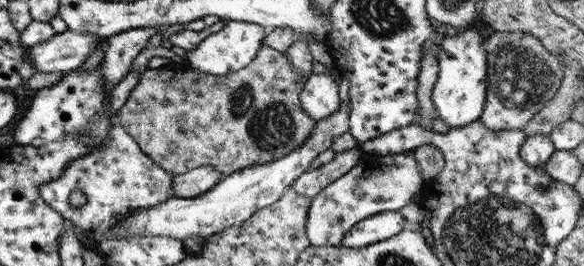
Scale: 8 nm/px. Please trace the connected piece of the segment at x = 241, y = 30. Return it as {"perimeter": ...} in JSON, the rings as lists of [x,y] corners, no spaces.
{"perimeter":[[[227,19],[224,26],[215,33],[202,39],[195,49],[184,54],[186,65],[193,72],[203,72],[212,77],[220,77],[235,72],[245,67],[256,54],[261,40],[268,30],[256,23],[245,23],[244,21],[231,21]]]}

